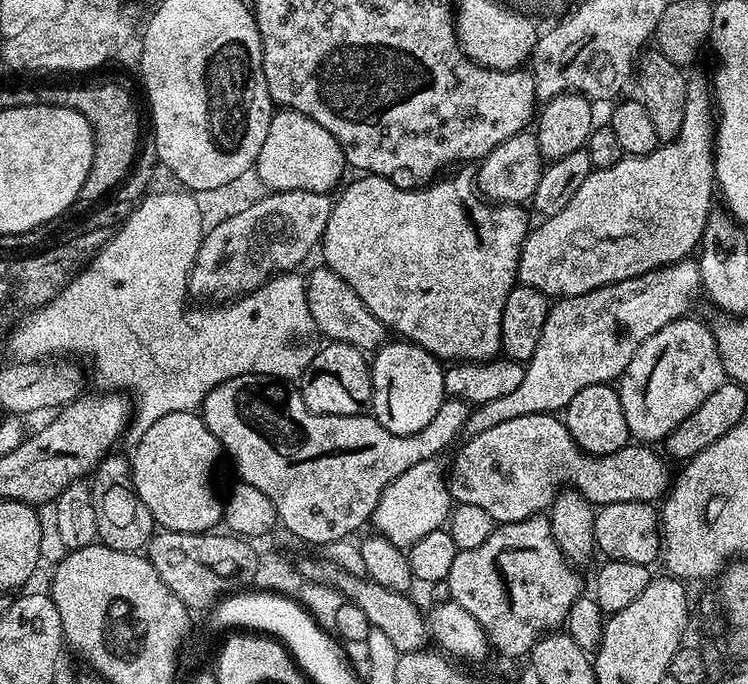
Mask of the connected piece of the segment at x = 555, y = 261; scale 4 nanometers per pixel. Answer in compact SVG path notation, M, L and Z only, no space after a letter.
M692 74L688 76L686 115L682 118L682 130L678 130L678 134L674 139L661 143L650 154L645 156L624 156L616 164L611 164L605 168L593 167L589 171L586 182L582 182L582 186L578 186L574 198L570 198L570 202L566 202L566 206L562 206L562 210L558 210L558 214L541 219L539 221L540 225L537 228L535 225L529 231L528 237L524 239L524 245L520 247L520 261L516 270L519 283L538 289L543 296L563 298L586 294L595 288L601 288L614 282L622 282L626 278L641 276L655 268L661 268L679 260L689 259L697 251L704 233L704 227L708 221L708 213L713 211L712 196L714 200L714 97L709 77L707 75L694 76Z

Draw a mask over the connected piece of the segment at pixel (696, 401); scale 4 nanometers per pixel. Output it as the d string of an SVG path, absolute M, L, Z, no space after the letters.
M685 318L683 320L671 320L658 334L650 334L642 346L630 358L630 366L626 366L624 375L618 381L618 391L620 401L622 402L622 414L626 414L626 426L629 433L640 442L663 441L678 426L678 422L686 422L702 402L718 386L726 383L722 358L718 354L716 339L712 333L711 327L700 320Z

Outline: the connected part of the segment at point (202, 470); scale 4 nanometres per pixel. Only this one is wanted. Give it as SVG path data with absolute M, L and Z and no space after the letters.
M175 412L166 414L166 418L158 418L142 438L135 441L132 462L132 481L136 487L138 498L150 510L153 521L161 529L169 532L211 532L222 520L222 500L212 489L212 471L216 468L216 459L222 456L218 438L210 434L203 415L191 412Z

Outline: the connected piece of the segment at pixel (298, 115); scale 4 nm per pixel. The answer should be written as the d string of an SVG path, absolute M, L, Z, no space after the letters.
M292 108L273 111L270 130L266 130L266 142L262 142L262 150L258 150L254 165L254 176L256 172L265 189L274 192L310 190L331 193L344 168L344 152L330 130L322 130L314 118Z

